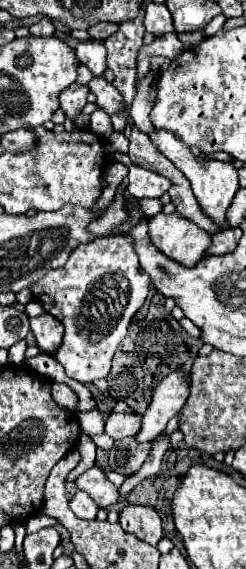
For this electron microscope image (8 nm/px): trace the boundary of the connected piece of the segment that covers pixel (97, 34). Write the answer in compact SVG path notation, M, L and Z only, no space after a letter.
M99 22L95 26L91 26L87 32L93 40L105 40L107 36L111 36L119 26L117 24L109 24L109 22Z

